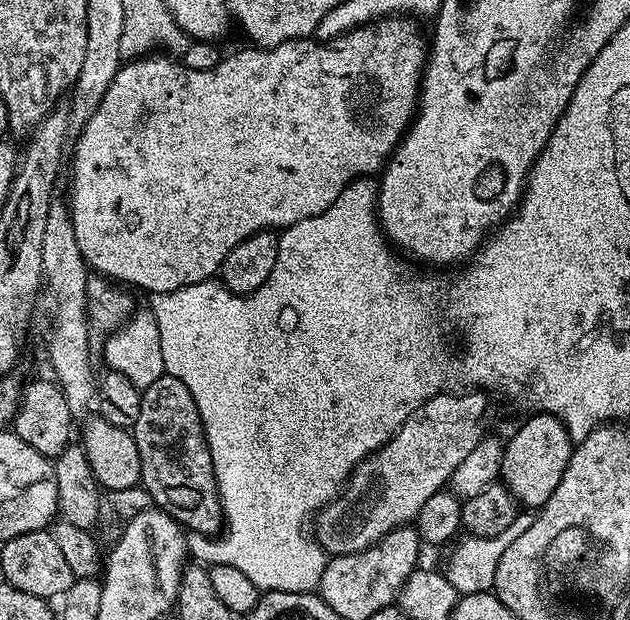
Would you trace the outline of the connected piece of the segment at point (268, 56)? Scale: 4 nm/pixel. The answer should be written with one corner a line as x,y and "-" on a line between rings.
388,17
376,19
366,27
354,27
352,31
326,41
308,37
291,39
276,47
247,45
244,51
235,51
213,69
204,71
189,69
175,57
140,57
124,62
117,77
113,77
113,85
109,85
109,93
101,97
97,113
93,113
83,130
78,132
75,156
69,159
69,210
73,233
83,256
95,255
99,275
107,276
112,281
123,281
127,275
132,288
140,287
146,293
160,295
218,276
229,252
259,231
286,229
297,221
325,213
325,209
337,201
341,189
348,187
354,179
374,176
374,171
375,174
382,172
416,114
429,43
425,35
411,23
414,22
407,17

